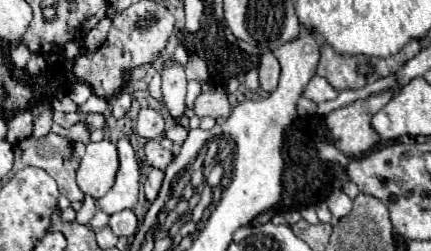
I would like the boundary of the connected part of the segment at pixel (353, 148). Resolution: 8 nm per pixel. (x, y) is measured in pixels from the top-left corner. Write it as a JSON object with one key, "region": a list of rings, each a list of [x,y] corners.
{"region":[[[383,91],[381,95],[371,95],[349,107],[331,111],[325,117],[329,139],[343,155],[357,157],[379,141],[379,135],[371,127],[371,117],[389,103],[391,95],[391,91]]]}

